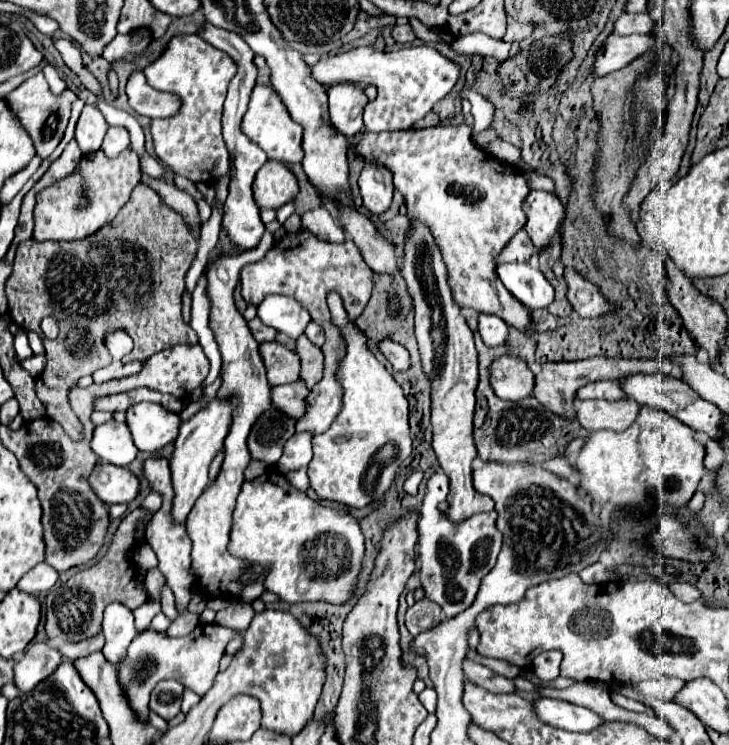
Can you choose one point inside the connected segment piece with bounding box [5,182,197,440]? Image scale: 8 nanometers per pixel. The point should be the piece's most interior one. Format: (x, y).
(130, 275)

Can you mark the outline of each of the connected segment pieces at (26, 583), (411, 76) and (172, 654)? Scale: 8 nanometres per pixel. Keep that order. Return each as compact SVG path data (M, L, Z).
M37 564L33 570L29 570L17 584L19 590L25 590L29 594L39 594L45 592L49 588L53 588L53 584L57 582L59 574L49 566L49 564Z
M431 44L401 48L393 52L379 52L373 48L353 48L339 56L321 58L313 68L319 84L331 86L333 82L367 82L377 86L377 97L364 108L363 121L369 132L407 130L421 120L433 106L451 92L459 78L459 64L445 58Z
M205 624L205 628L197 626L191 634L183 638L167 638L165 634L159 634L155 630L147 630L137 634L137 638L131 642L129 656L125 664L119 666L119 680L127 692L127 698L131 700L131 706L135 708L137 716L141 720L147 718L147 704L149 694L155 688L157 682L165 678L177 678L183 686L195 690L199 696L203 696L215 682L215 676L219 672L219 660L225 654L225 646L231 640L235 632L229 628Z

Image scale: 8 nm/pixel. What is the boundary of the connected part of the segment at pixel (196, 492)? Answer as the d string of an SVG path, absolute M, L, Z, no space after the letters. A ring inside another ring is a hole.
M215 398L203 410L199 410L195 416L191 416L187 422L181 424L179 438L175 442L175 452L173 452L173 458L169 462L173 490L175 490L175 500L173 500L175 522L185 522L195 500L207 490L209 464L217 456L217 452L223 450L223 440L229 432L233 418L235 418L235 412L237 412L237 404L233 400Z

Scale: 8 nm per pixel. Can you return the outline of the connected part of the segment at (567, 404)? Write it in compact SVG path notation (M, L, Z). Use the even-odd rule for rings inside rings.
M597 356L591 360L577 360L575 364L545 364L541 372L535 376L535 398L551 412L565 420L575 420L575 394L579 388L597 380L623 380L631 374L653 374L661 372L673 378L683 378L683 370L675 360L653 358L653 360L625 360L625 358L605 358Z

